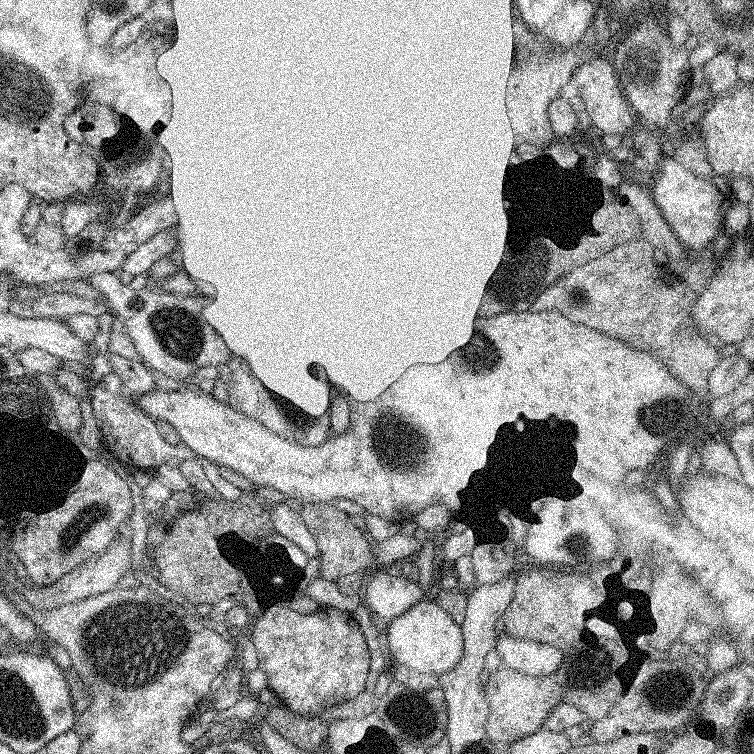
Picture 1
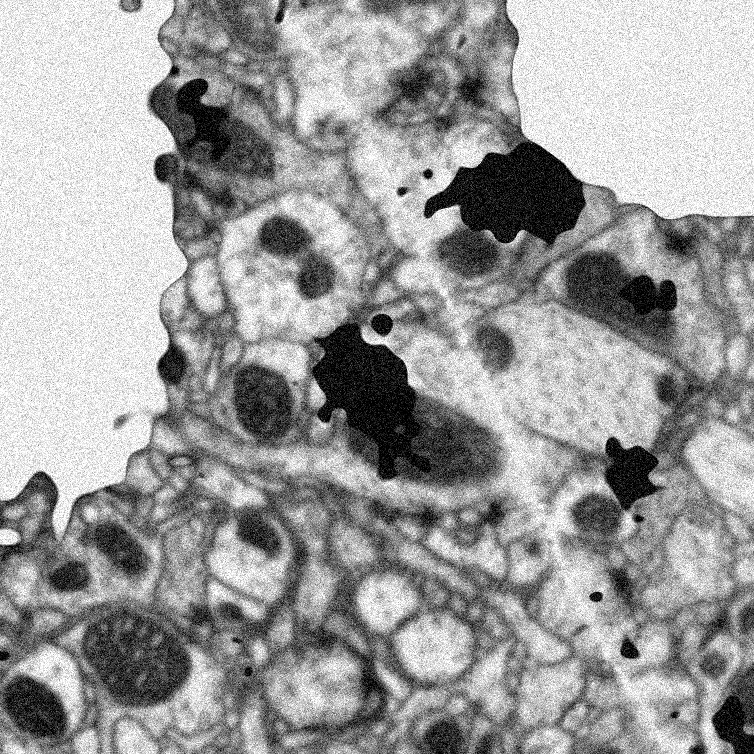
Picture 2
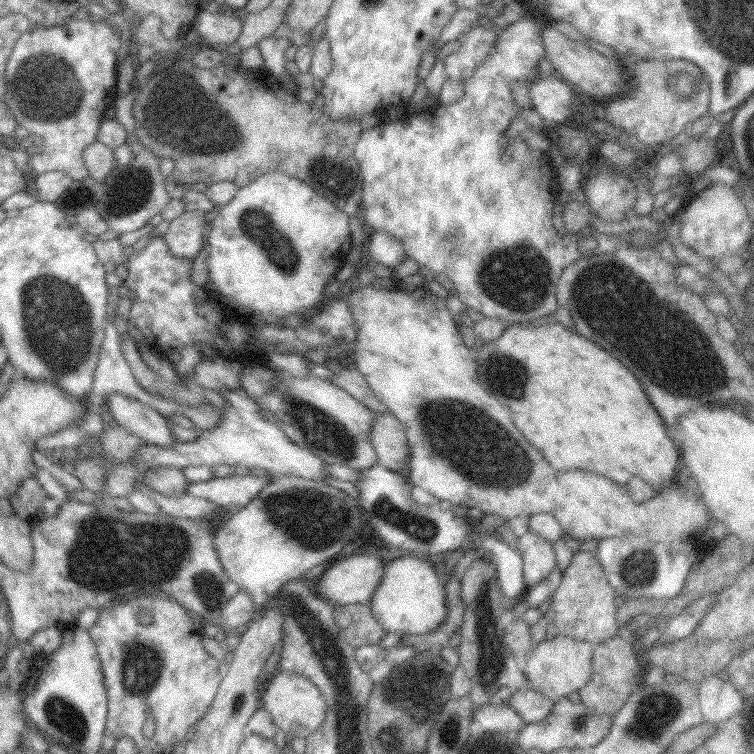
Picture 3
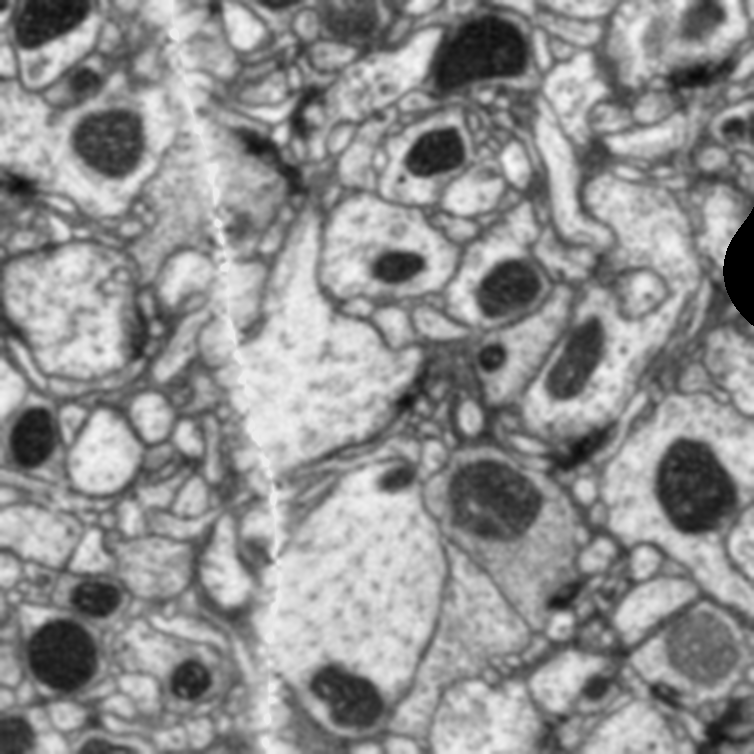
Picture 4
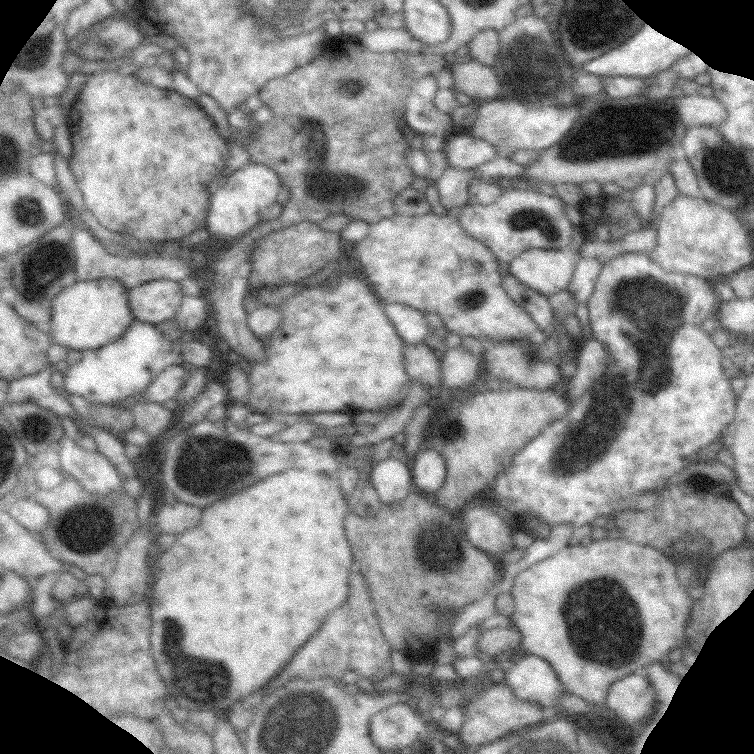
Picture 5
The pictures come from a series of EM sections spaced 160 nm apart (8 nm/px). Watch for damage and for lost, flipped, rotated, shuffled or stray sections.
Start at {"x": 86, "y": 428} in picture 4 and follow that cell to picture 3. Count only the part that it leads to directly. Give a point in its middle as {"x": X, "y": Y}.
{"x": 411, "y": 602}

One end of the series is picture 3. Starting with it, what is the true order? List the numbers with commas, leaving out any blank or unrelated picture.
3, 2, 1, 4, 5

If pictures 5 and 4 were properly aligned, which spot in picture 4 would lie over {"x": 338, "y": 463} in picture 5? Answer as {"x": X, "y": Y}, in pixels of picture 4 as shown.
{"x": 382, "y": 462}

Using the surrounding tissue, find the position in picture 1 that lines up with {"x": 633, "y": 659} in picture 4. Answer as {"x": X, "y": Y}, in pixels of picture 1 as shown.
{"x": 653, "y": 123}

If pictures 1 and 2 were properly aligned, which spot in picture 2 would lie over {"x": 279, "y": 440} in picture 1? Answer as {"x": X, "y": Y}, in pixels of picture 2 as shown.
{"x": 242, "y": 435}

